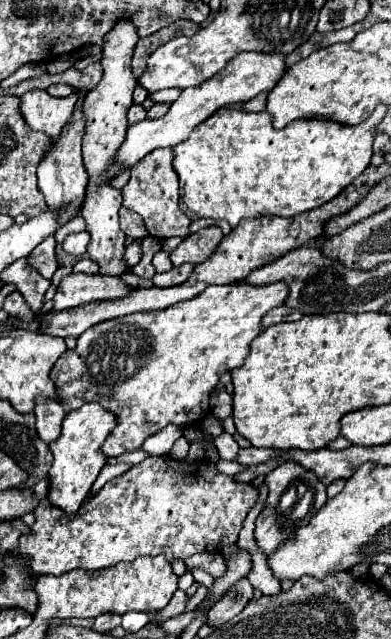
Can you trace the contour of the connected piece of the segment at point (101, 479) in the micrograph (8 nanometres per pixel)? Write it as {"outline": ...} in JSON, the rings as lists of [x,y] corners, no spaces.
{"outline":[[[124,463],[106,464],[100,472],[100,475],[94,482],[91,493],[96,494],[102,487],[110,481],[110,479],[119,476],[131,468],[130,465]]]}

